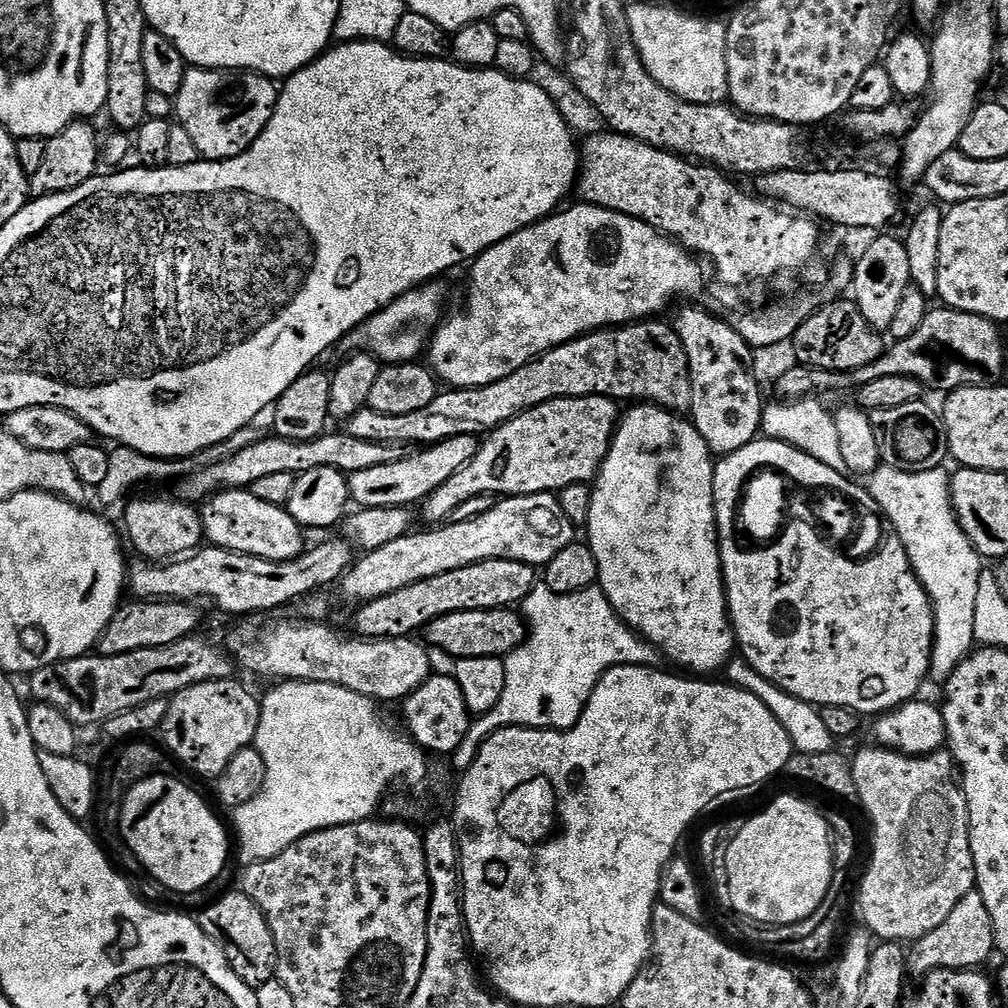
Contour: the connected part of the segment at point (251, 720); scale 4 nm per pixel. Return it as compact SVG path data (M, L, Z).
M236 678L227 680L207 680L201 684L190 686L186 690L176 693L168 700L168 713L162 725L164 732L163 747L173 757L176 756L192 772L200 776L215 778L230 766L230 758L238 754L238 750L249 747L255 741L256 731L260 725L261 701L256 700L236 681Z

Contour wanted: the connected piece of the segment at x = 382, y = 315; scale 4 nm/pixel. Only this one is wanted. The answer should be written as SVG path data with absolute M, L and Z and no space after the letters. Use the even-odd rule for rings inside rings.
M425 282L420 285L419 288L413 288L412 291L405 294L405 296L399 296L394 302L390 302L386 307L380 309L380 311L375 312L370 319L368 319L364 324L359 324L357 328L352 329L343 340L340 341L338 348L339 351L344 351L344 354L367 354L369 356L376 357L377 360L383 362L385 365L390 364L402 364L405 362L412 362L417 359L416 356L425 351L426 345L431 341L433 332L436 331L440 326L440 321L445 319L446 311L444 312L444 288L440 285L440 282Z

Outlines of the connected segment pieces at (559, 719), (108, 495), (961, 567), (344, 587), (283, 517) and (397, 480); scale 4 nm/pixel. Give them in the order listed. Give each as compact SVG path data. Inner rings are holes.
M542 582L530 590L522 605L528 637L513 652L503 657L506 690L498 706L485 716L473 719L462 746L454 750L450 763L463 774L472 765L478 750L500 728L573 728L580 721L590 694L604 673L623 664L653 663L657 649L641 640L610 606L598 586L570 594L556 594Z
M249 426L238 430L238 434L226 438L226 442L210 446L193 456L183 456L181 460L159 460L153 456L142 454L138 450L130 450L119 446L113 447L108 453L110 466L106 470L106 478L102 481L102 486L98 486L94 490L94 496L97 496L104 504L118 503L117 505L119 505L129 495L127 492L135 484L146 484L150 480L173 480L173 482L179 482L184 477L194 474L206 466L214 466L214 462L222 462L226 458L238 454L238 450L246 450L246 446L250 446L258 439L258 433L254 429L255 427Z
M881 466L877 468L871 476L867 477L866 480L868 493L874 498L877 508L880 509L883 519L890 525L891 531L902 542L902 546L910 558L910 566L914 570L914 574L920 579L922 586L926 590L926 594L932 600L932 609L934 610L934 642L932 643L932 666L930 669L930 676L933 681L936 679L938 682L937 685L940 686L948 683L949 678L954 674L954 670L958 670L958 666L961 662L977 647L978 643L974 634L974 606L977 601L979 574L982 569L982 557L980 553L976 551L975 546L970 542L970 538L966 538L966 534L962 530L962 526L956 517L956 512L952 509L952 486L950 483L950 476L947 471L945 473L944 471L945 469L943 467L939 467L934 470L926 470L925 472L903 472L897 468Z
M550 492L500 498L486 514L457 524L445 522L424 531L428 532L413 530L402 538L394 538L394 542L386 542L378 550L363 553L344 573L338 589L346 599L363 602L483 560L517 560L543 566L574 540L574 529L570 518L562 514L560 497Z
M233 490L217 492L215 496L203 501L200 518L204 523L204 538L209 545L218 548L227 548L229 552L241 552L247 556L257 556L267 560L293 560L306 550L304 544L305 529L293 516L288 513L287 507L270 506L270 502L261 502L254 498L251 490Z
M451 436L437 444L421 447L413 454L405 455L398 462L386 466L374 466L374 470L358 470L348 476L348 495L353 505L360 508L402 508L419 505L442 482L450 482L462 466L478 454L481 441L475 436Z

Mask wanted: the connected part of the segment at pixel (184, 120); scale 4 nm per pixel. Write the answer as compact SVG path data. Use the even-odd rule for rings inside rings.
M189 67L182 90L174 97L174 116L190 133L205 160L229 160L240 156L258 139L276 109L278 84L271 76L243 70Z

